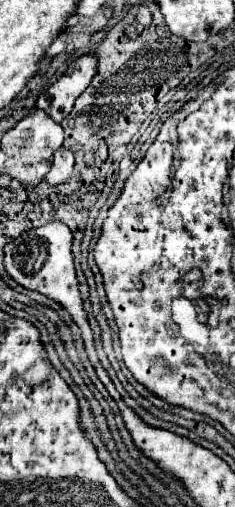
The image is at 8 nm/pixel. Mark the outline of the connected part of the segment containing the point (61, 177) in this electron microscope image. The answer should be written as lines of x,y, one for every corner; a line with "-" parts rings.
60,147
54,151
54,161
52,161
52,169
50,173
46,175
46,181
50,185
60,185
60,183
66,183
68,177
72,175
74,171
74,155
72,151

